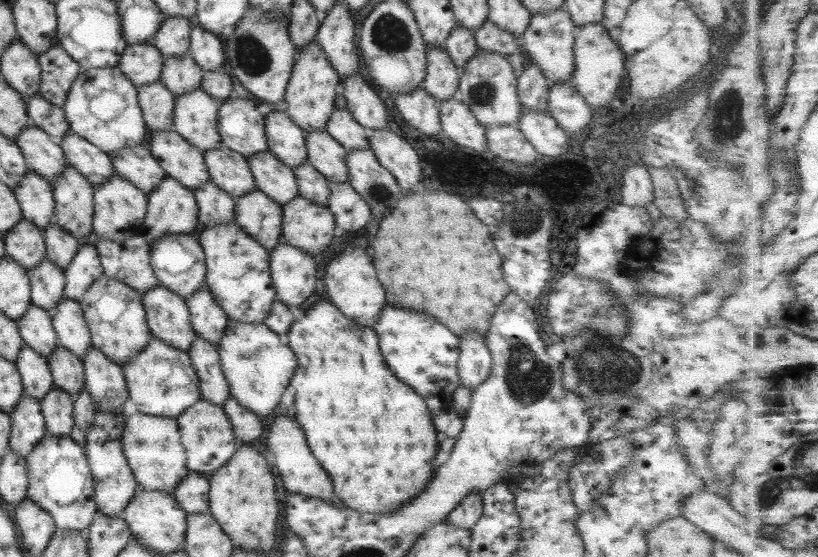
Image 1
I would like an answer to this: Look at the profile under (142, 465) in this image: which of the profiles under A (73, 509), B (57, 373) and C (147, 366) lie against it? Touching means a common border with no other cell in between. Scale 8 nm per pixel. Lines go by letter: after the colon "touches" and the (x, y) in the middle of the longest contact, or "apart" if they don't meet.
A: apart
B: apart
C: touches (150, 415)

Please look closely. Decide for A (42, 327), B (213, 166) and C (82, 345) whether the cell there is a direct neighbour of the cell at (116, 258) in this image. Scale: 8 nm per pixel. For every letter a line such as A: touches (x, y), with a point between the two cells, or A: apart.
A: apart
B: apart
C: apart

